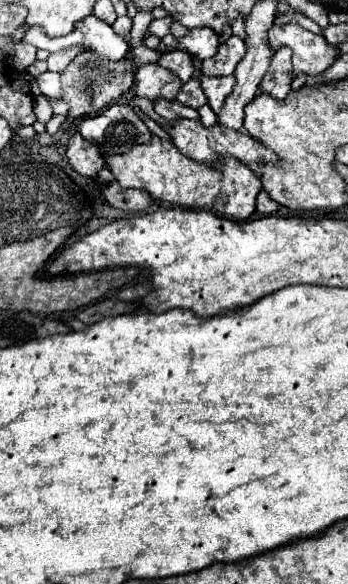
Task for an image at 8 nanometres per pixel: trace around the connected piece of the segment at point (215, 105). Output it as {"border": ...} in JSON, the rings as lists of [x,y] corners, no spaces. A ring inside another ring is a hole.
{"border":[[[200,76],[200,82],[212,110],[218,112],[224,104],[224,98],[232,92],[236,78],[234,76]]]}

